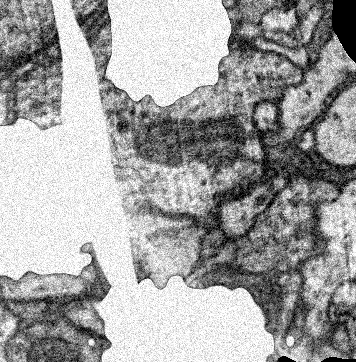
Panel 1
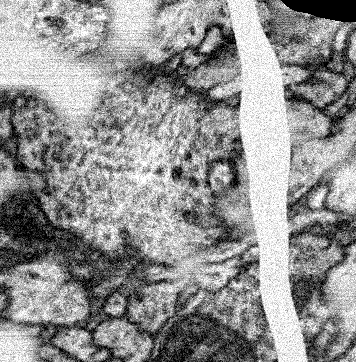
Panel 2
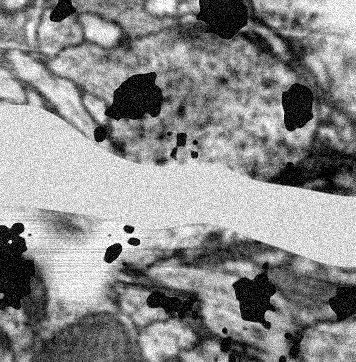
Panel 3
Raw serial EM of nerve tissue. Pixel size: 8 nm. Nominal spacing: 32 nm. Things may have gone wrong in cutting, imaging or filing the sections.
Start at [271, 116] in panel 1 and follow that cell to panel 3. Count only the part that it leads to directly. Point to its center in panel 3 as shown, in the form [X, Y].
[94, 105]

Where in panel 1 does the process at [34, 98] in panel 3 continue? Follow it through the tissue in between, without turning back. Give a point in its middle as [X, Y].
[308, 143]

